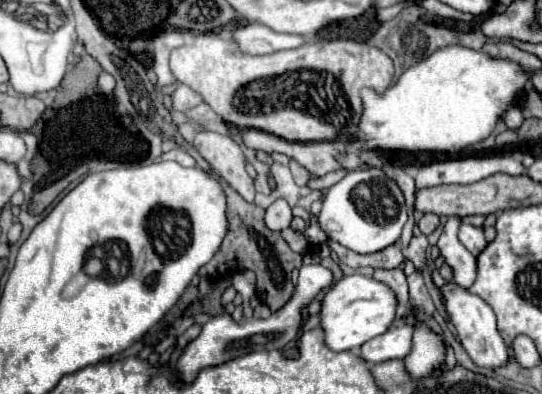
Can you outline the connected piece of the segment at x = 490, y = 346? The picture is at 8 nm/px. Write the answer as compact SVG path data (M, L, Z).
M444 284L438 288L440 298L444 300L444 308L450 314L452 324L456 326L458 338L464 346L464 350L470 354L470 358L482 366L482 368L498 368L502 364L506 364L508 360L508 346L504 344L504 340L500 338L498 330L496 330L496 316L492 312L492 308L476 294L472 294L468 288L458 286L458 284Z

